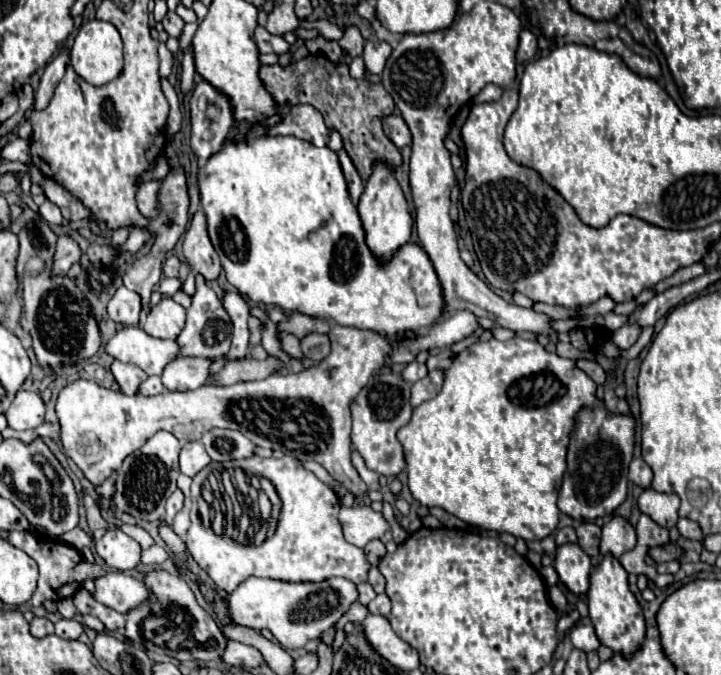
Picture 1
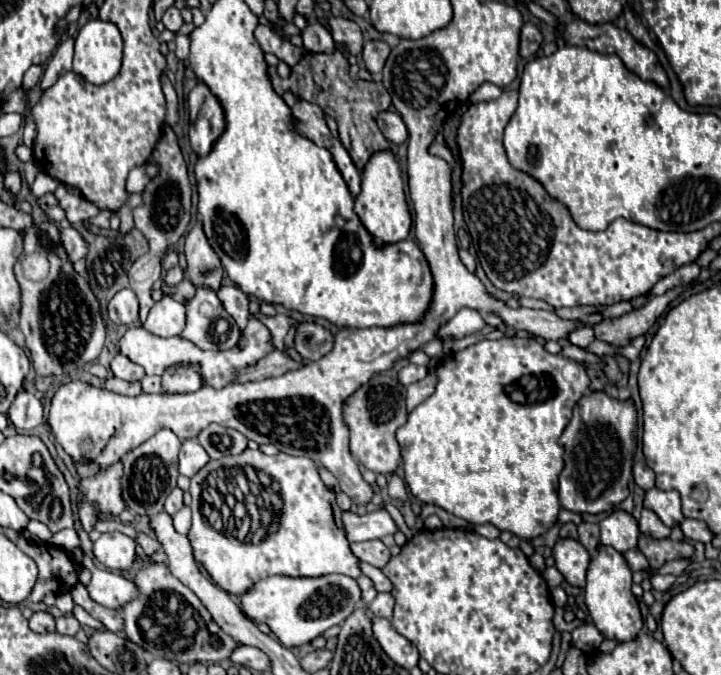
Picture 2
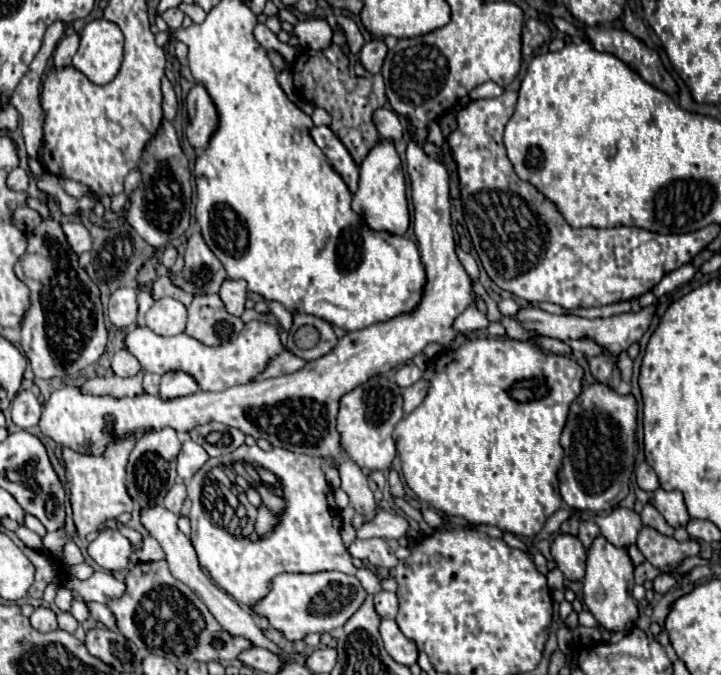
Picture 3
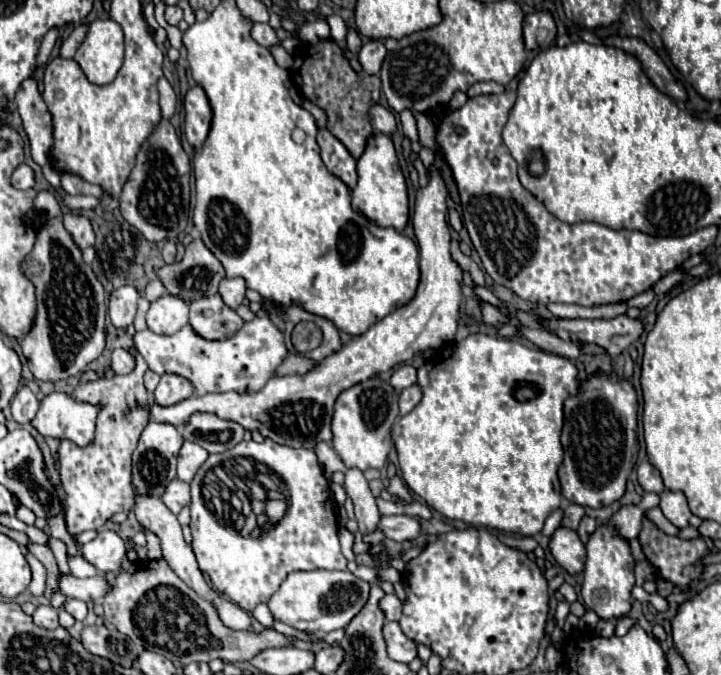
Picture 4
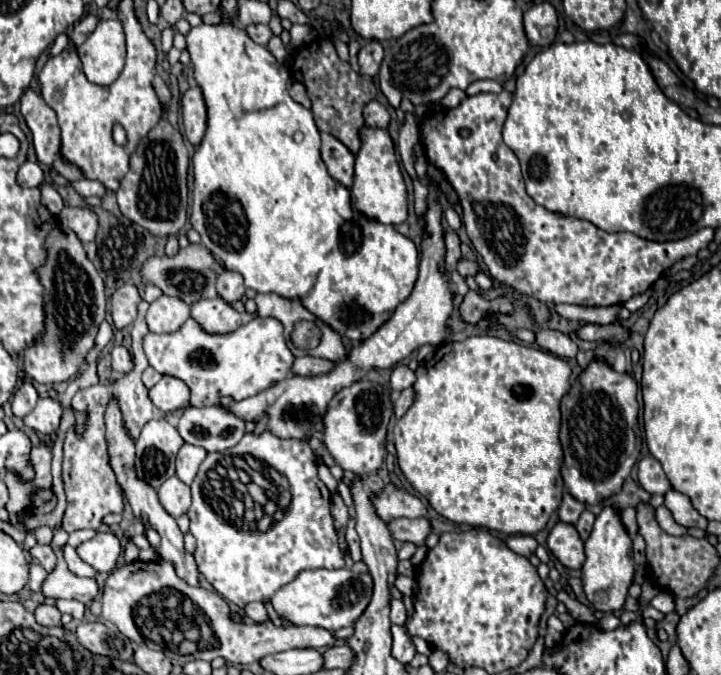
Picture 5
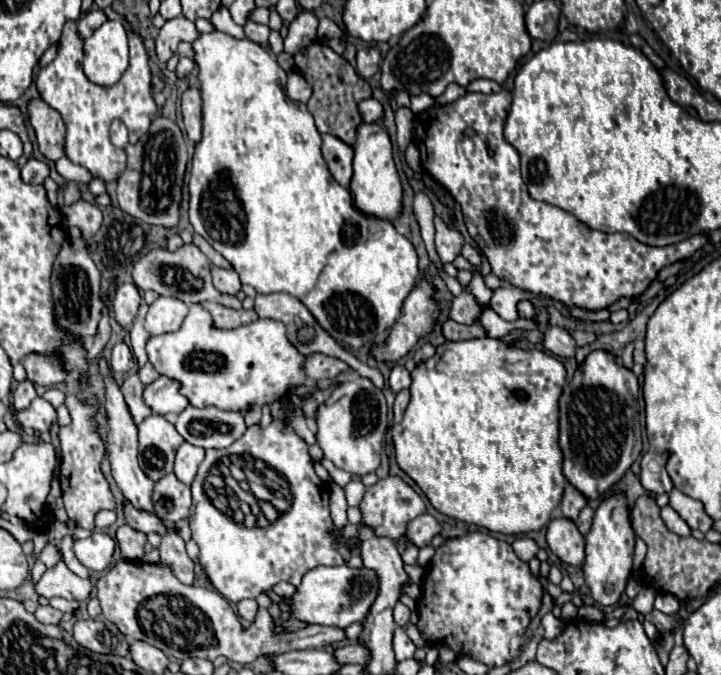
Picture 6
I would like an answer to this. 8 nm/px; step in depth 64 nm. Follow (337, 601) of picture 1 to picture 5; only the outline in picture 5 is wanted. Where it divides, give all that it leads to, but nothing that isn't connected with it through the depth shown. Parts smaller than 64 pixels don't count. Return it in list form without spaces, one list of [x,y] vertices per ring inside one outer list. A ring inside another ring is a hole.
[[[348,568],[338,570],[306,570],[300,572],[296,580],[280,588],[274,598],[274,610],[284,616],[294,626],[320,626],[326,630],[340,630],[344,626],[352,626],[368,606],[372,598],[372,576],[370,574],[356,574]]]

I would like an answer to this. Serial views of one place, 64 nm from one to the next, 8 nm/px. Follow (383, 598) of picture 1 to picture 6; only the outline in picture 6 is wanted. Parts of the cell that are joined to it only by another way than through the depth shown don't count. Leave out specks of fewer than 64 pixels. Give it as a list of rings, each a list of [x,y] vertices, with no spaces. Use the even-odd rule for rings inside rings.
[[[398,602],[396,608],[394,608],[394,620],[396,620],[398,626],[404,626],[410,620],[410,608],[406,604]]]

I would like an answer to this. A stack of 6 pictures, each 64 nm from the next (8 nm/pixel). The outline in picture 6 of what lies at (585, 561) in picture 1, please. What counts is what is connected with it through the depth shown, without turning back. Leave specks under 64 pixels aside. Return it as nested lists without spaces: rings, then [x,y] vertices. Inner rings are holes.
[[[554,518],[548,524],[548,546],[562,560],[572,566],[582,566],[584,562],[584,536],[578,532],[576,524],[568,518]]]

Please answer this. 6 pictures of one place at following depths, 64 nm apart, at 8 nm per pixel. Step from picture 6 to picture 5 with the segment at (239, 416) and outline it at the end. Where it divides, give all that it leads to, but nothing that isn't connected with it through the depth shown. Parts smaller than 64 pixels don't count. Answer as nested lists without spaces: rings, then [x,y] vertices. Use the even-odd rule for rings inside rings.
[[[218,406],[184,408],[176,428],[184,442],[202,446],[208,452],[222,452],[232,448],[246,434],[244,420],[232,416],[232,412],[224,412],[224,408]]]

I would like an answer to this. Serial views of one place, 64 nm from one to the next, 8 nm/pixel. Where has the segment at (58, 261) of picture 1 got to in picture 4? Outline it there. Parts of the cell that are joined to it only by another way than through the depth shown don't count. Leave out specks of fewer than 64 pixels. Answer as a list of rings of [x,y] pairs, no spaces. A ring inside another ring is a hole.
[[[64,212],[64,226],[74,236],[74,242],[82,250],[94,244],[94,228],[86,216],[74,214],[74,212]]]

